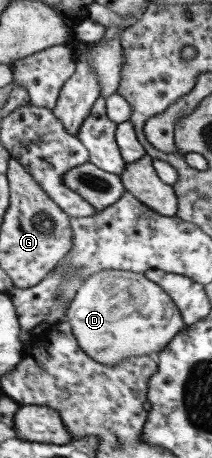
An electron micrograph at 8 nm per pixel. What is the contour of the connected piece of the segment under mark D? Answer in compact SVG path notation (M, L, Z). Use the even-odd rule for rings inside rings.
M101 269L87 277L68 304L64 319L70 324L78 347L100 365L114 365L125 357L154 356L186 326L180 309L174 305L165 290L156 285L152 277L118 269Z

